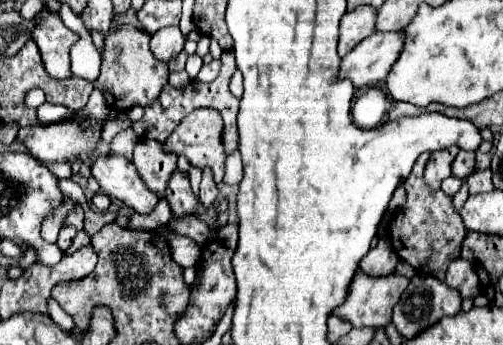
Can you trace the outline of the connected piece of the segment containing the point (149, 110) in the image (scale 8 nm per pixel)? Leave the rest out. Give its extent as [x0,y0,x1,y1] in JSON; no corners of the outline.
[132,51,240,153]

